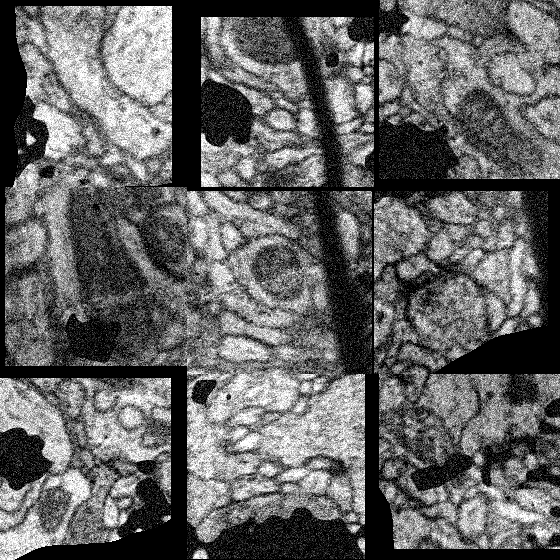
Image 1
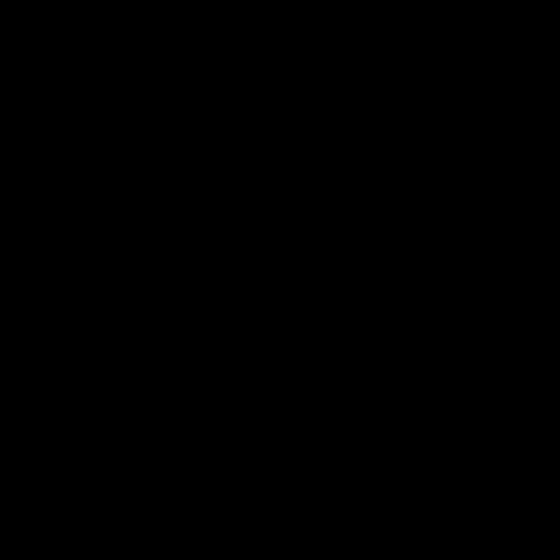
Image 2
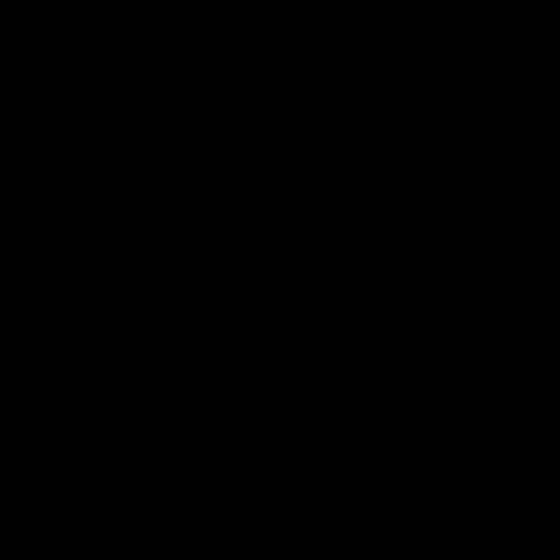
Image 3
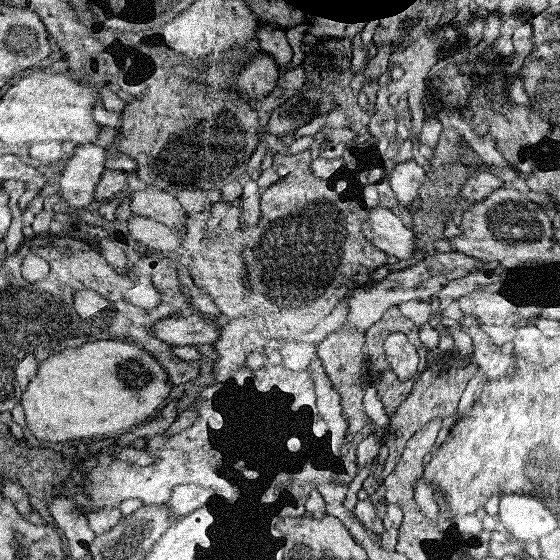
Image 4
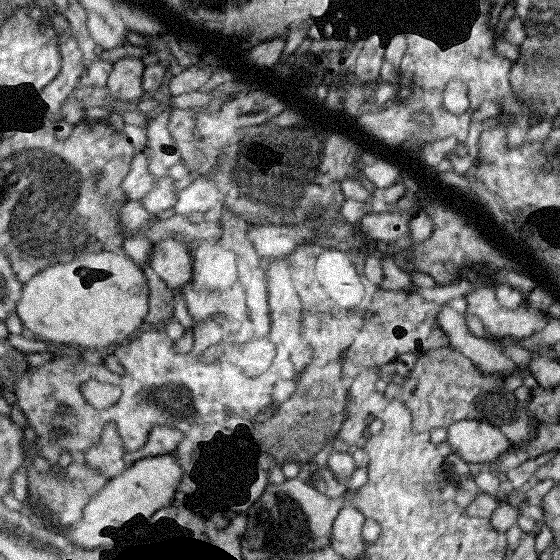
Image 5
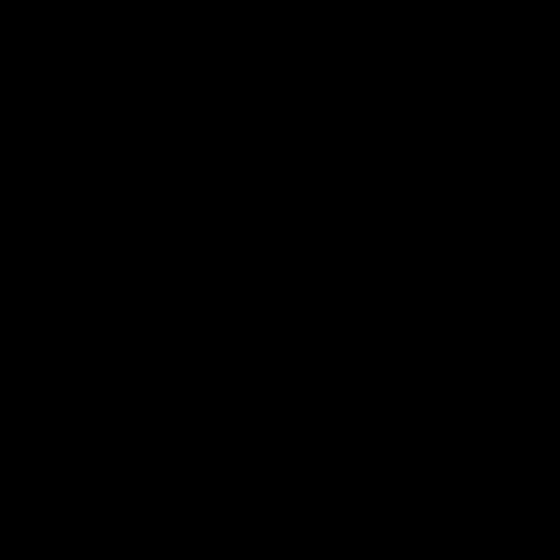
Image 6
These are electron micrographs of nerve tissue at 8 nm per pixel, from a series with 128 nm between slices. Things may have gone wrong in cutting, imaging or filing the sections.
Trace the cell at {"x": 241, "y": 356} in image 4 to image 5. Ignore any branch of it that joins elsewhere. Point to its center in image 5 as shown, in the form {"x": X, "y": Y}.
{"x": 201, "y": 196}

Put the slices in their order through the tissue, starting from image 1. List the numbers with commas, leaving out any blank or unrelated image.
1, 5, 4

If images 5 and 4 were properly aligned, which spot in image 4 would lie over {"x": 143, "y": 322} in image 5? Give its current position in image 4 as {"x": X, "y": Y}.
{"x": 175, "y": 392}

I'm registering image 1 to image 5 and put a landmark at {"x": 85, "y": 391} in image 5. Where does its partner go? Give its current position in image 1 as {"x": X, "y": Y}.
{"x": 108, "y": 410}

